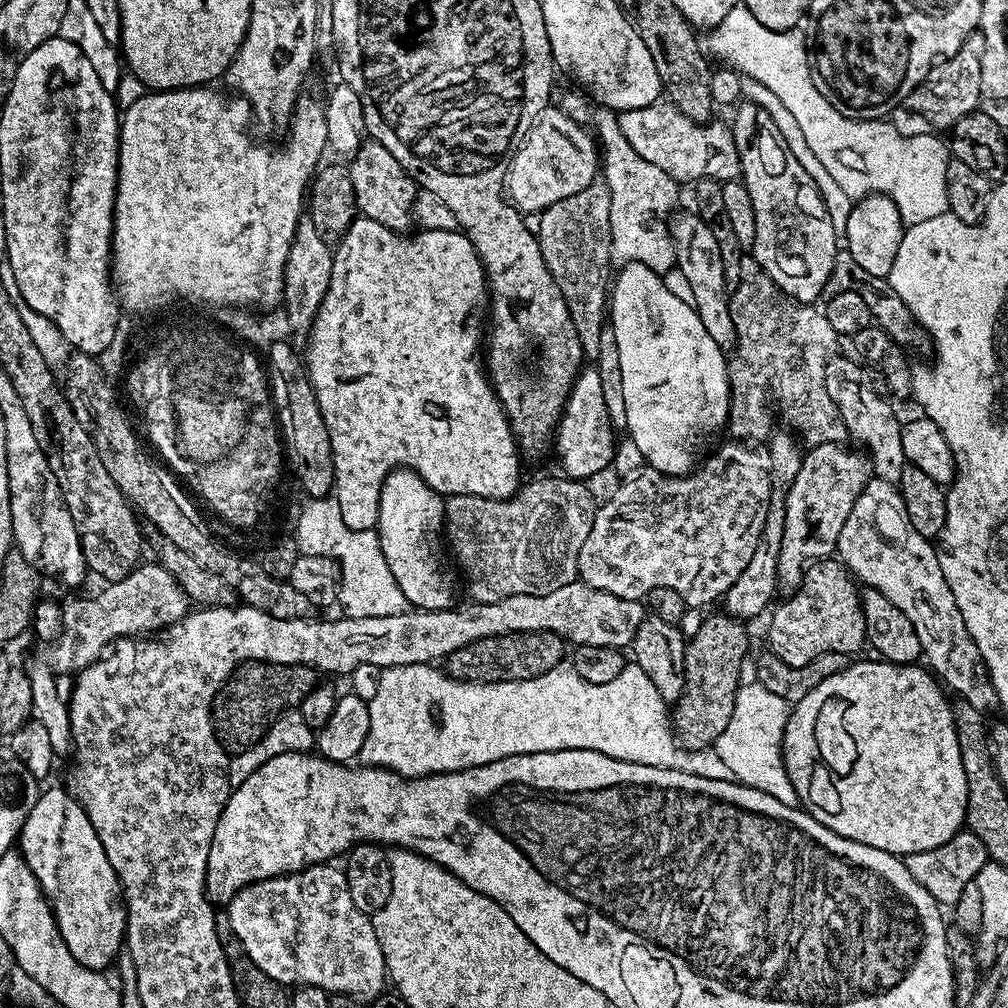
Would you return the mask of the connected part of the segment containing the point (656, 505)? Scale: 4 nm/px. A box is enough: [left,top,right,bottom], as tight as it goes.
[576,442,772,608]

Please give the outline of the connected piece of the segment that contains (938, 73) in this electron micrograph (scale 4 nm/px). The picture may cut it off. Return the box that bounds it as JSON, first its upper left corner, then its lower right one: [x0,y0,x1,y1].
[891,31,984,136]

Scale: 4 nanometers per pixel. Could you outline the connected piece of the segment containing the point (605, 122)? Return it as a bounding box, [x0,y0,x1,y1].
[591,106,678,274]

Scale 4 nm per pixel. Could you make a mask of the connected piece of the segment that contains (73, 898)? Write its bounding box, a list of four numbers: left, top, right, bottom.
[18,787,128,970]

